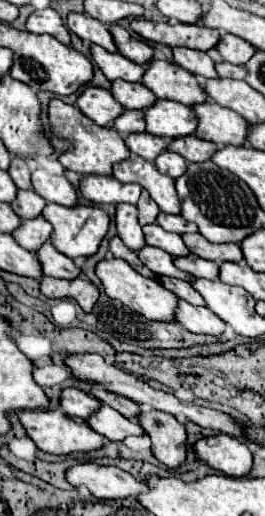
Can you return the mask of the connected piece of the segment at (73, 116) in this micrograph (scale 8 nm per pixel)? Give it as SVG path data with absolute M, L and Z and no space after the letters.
M58 97L50 99L48 103L48 121L54 137L72 143L72 147L58 157L62 167L68 171L76 171L82 175L112 175L112 165L118 163L120 159L128 159L130 155L128 147L124 145L124 139L116 129L98 127L96 123L92 123L92 119L88 119L82 111L78 111L78 107L66 105Z

